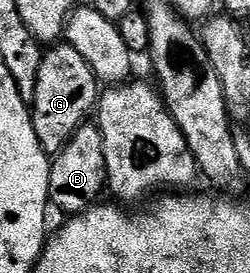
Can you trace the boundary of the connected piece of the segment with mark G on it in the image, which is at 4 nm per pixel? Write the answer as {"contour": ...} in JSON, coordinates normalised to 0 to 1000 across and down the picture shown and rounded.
{"contour":[[[216,161],[168,201],[160,256],[144,278],[128,429],[144,498],[188,564],[236,564],[272,513],[380,414],[400,355],[400,304],[368,264],[352,220],[260,161]]]}

